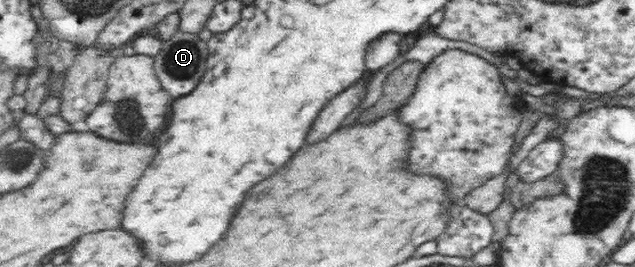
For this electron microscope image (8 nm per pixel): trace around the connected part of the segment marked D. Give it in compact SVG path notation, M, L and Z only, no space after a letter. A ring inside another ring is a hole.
M181 32L175 33L171 39L162 42L161 51L154 57L154 70L163 86L163 89L174 100L191 93L199 79L207 71L207 44L198 36Z

